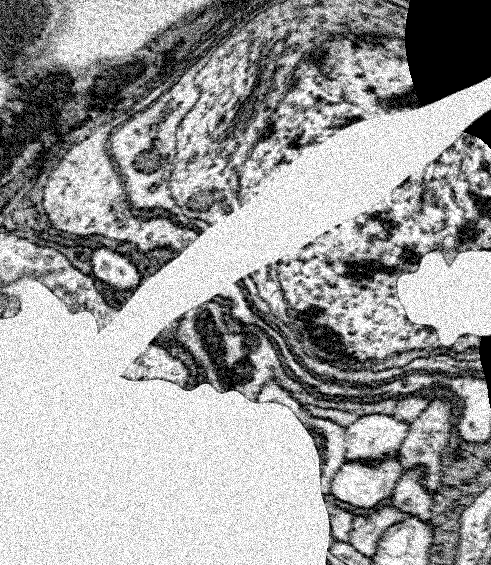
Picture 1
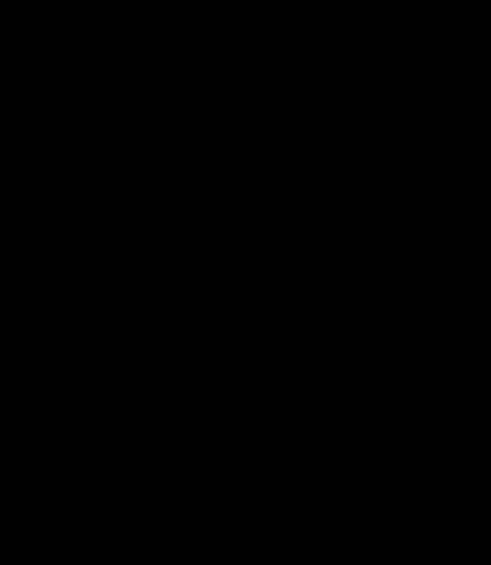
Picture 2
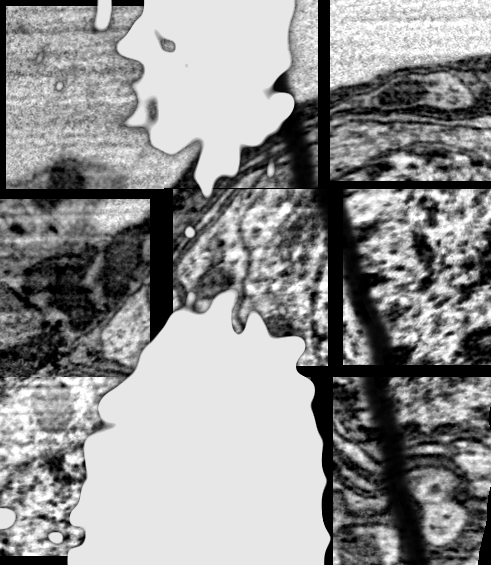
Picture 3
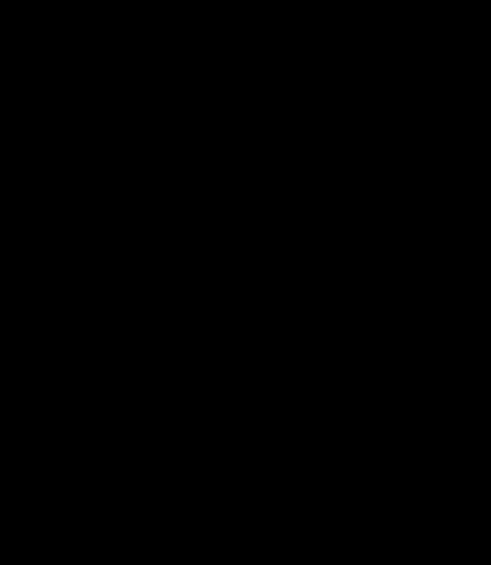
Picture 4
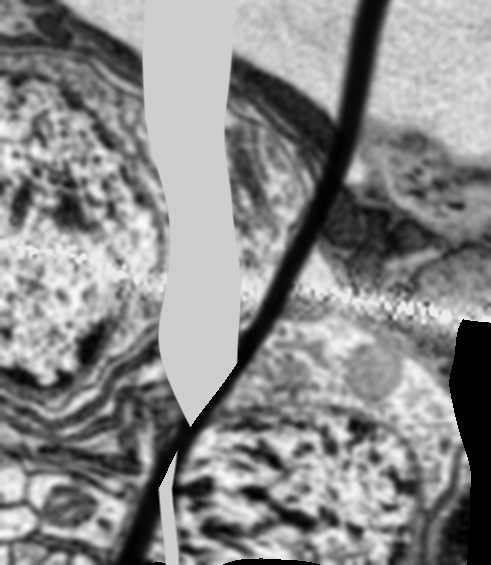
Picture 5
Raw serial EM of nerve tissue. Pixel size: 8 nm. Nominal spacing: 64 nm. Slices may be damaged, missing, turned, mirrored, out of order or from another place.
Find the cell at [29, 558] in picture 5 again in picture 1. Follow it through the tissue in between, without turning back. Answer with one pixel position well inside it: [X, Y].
[341, 520]

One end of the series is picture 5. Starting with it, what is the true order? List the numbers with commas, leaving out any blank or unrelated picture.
5, 3, 1

